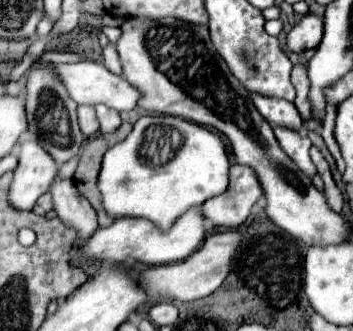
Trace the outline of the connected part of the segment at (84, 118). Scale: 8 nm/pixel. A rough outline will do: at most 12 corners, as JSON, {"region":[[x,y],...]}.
{"region":[[79,106],[79,124],[85,138],[99,132],[93,106]]}

